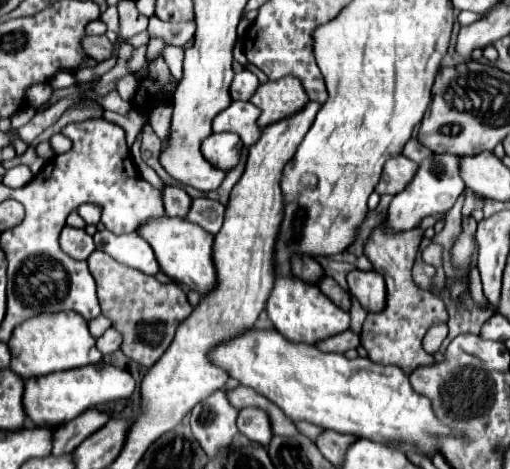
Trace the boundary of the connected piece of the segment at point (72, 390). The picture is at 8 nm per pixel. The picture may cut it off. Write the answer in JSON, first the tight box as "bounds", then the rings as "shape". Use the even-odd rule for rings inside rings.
{"bounds":[23,363,135,427],"shape":[[[97,363],[91,367],[57,371],[43,377],[39,375],[39,379],[27,379],[25,395],[23,395],[23,409],[27,411],[27,417],[37,427],[57,427],[75,419],[79,413],[99,403],[131,397],[133,389],[135,389],[135,379],[127,371],[113,367],[109,363]]]}

